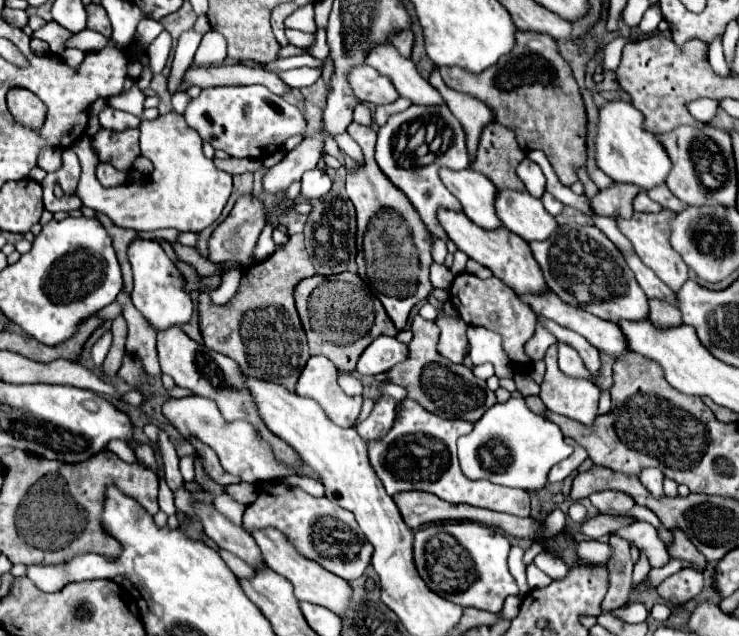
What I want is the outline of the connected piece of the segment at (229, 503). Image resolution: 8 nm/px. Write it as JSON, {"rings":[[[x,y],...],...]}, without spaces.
{"rings":[[[219,494],[219,496],[215,496],[215,508],[223,516],[227,516],[231,522],[235,522],[237,526],[241,526],[241,516],[243,516],[243,512],[245,512],[247,506],[231,500],[227,494]]]}

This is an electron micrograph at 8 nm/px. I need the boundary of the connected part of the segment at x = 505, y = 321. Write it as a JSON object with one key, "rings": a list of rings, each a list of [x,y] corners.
{"rings":[[[457,274],[451,286],[451,302],[457,308],[459,316],[467,324],[477,324],[489,330],[495,330],[503,338],[503,348],[509,354],[513,364],[525,362],[523,344],[535,334],[537,318],[527,310],[527,302],[523,302],[509,286],[505,286],[499,278],[491,276],[487,280],[481,280],[473,274]]]}

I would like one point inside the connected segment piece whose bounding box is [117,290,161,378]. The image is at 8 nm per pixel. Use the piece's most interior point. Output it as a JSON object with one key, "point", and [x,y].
{"point":[141,341]}

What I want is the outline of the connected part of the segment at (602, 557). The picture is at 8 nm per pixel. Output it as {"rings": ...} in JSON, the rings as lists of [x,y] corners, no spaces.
{"rings":[[[589,540],[589,542],[579,542],[577,558],[579,558],[579,562],[607,562],[611,552],[613,550],[611,550],[609,542]]]}

